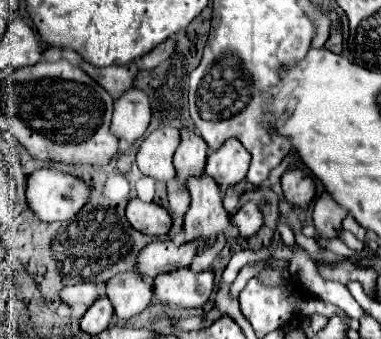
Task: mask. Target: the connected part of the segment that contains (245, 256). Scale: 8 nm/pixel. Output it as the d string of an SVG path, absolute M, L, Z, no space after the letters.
M266 248L257 250L256 252L250 249L235 252L222 274L222 283L232 284L244 266L269 258L270 253Z

